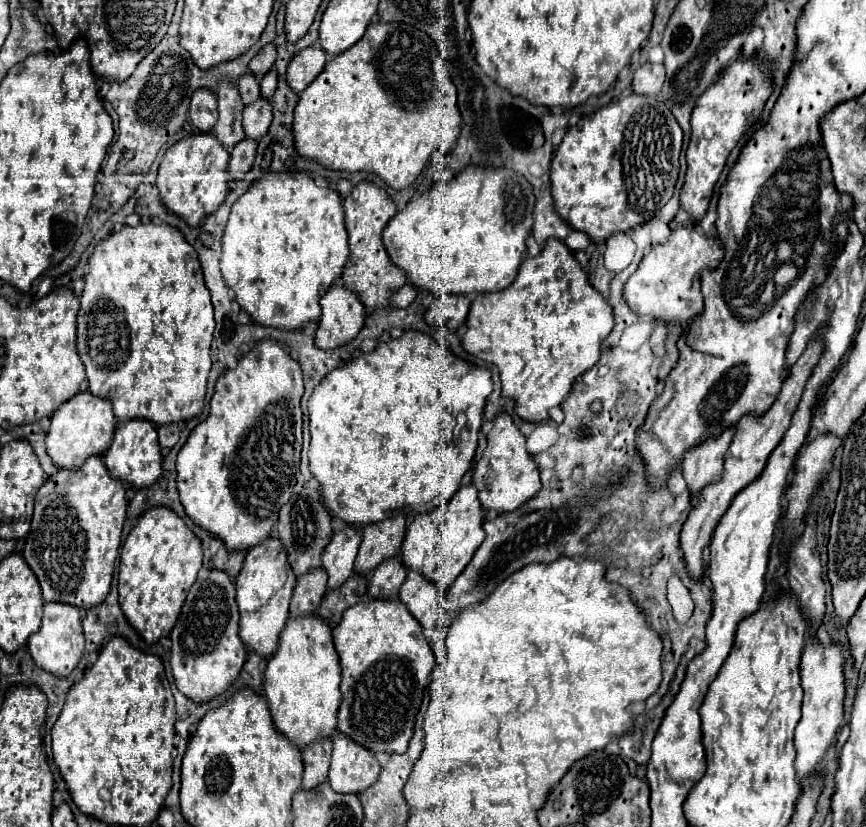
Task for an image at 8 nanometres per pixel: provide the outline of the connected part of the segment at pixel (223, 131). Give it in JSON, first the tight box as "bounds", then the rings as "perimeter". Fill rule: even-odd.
{"bounds":[213,80,243,148],"perimeter":[[[221,80],[217,86],[217,98],[219,98],[219,120],[213,128],[213,134],[225,148],[233,148],[239,140],[243,140],[243,100],[239,96],[239,88],[231,80]]]}

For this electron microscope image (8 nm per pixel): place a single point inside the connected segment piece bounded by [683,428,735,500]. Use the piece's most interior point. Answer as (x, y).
(702, 465)

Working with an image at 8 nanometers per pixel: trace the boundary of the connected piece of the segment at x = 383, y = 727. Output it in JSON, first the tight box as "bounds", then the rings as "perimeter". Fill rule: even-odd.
{"bounds":[333,598,435,754],"perimeter":[[[371,598],[369,602],[355,604],[355,608],[347,608],[343,620],[333,628],[333,640],[343,670],[341,674],[343,700],[337,712],[337,728],[375,754],[379,752],[403,754],[413,736],[413,724],[419,712],[419,704],[423,700],[423,690],[429,684],[429,676],[435,668],[435,658],[429,642],[423,638],[423,628],[411,616],[407,606],[403,606],[397,598],[389,600]]]}

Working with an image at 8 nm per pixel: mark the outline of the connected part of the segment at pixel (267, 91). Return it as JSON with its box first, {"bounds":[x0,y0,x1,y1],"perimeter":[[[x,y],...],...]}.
{"bounds":[261,70,277,98],"perimeter":[[[269,70],[267,74],[261,76],[261,96],[263,98],[271,98],[275,92],[275,84],[277,84],[277,72]]]}

